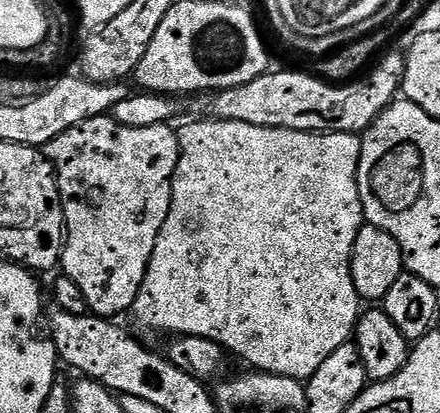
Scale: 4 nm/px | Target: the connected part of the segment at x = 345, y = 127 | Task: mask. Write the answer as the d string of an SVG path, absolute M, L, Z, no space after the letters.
M400 50L385 55L377 60L376 66L365 77L340 84L327 83L317 74L314 76L305 75L302 71L270 69L266 74L248 81L248 85L236 85L236 89L207 94L203 98L206 100L202 107L211 119L240 121L268 129L361 136L378 120L380 113L384 113L384 109L394 102L402 86L406 68L405 54Z

